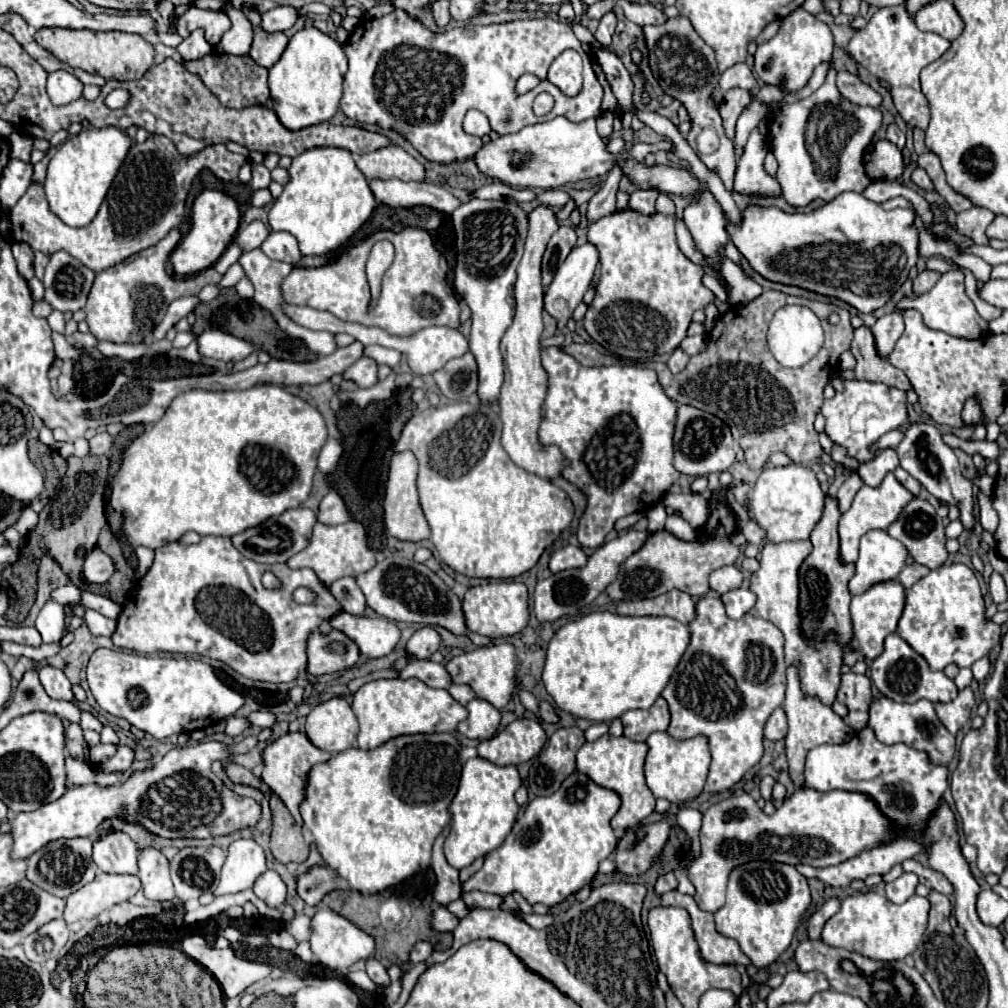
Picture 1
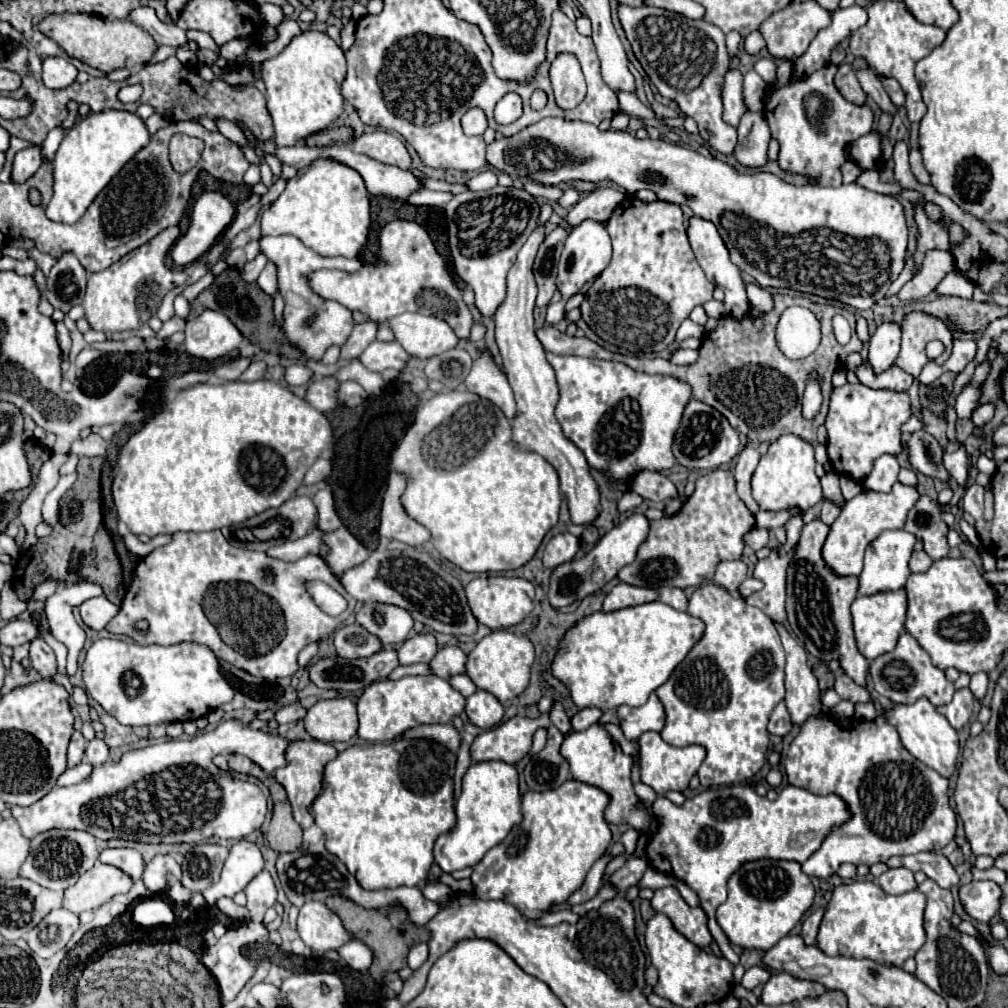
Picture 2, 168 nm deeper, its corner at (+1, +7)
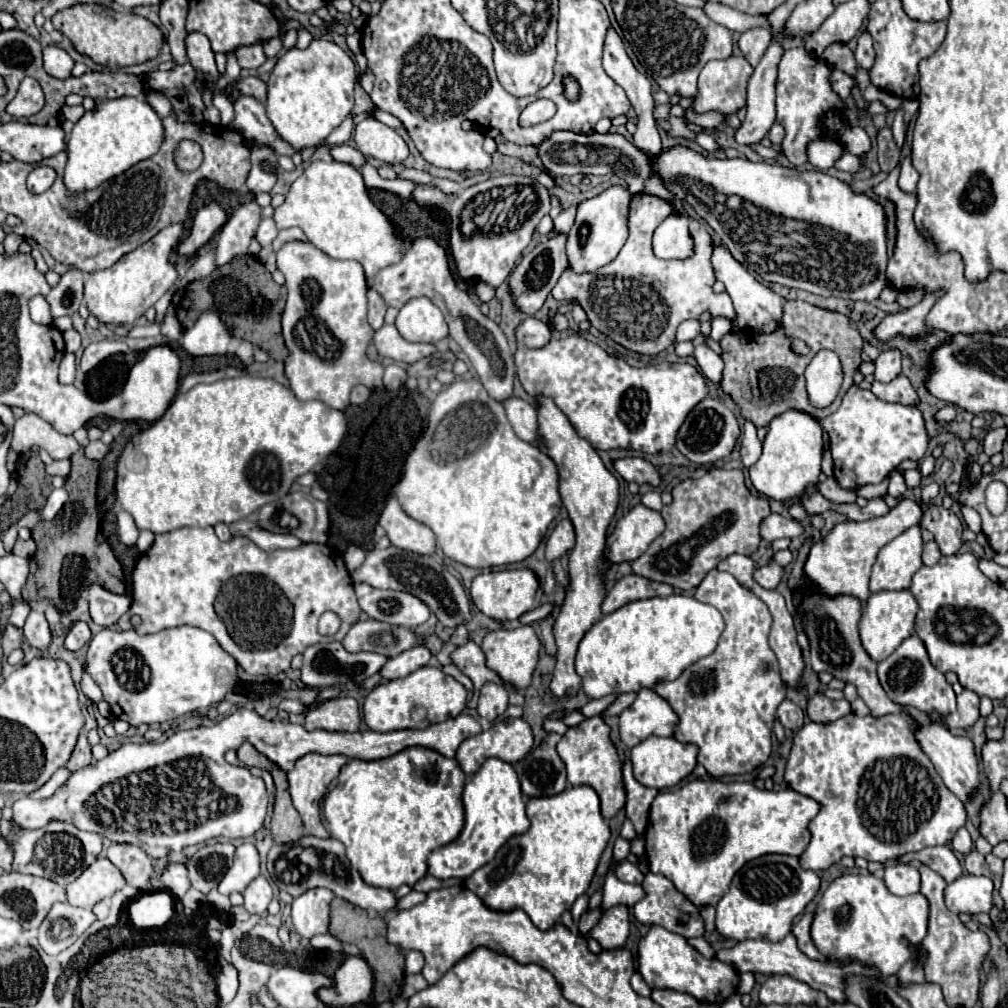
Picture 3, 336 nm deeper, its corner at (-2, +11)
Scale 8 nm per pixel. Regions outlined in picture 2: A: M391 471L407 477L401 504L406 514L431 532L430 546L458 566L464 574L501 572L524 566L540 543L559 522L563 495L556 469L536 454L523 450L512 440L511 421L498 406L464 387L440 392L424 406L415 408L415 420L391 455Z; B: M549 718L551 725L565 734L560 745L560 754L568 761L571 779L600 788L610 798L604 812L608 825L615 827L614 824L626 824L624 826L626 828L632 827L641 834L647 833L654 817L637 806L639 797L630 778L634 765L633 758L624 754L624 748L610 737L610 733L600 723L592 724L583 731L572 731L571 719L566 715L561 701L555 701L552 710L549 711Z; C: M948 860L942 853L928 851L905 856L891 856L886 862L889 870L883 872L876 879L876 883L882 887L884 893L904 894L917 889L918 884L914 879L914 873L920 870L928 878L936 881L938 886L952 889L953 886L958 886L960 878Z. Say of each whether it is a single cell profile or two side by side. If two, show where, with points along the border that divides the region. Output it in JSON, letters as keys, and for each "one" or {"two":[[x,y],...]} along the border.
{"A":"one","B":"one","C":{"two":[[889,869],[902,866],[907,867],[913,873]]}}

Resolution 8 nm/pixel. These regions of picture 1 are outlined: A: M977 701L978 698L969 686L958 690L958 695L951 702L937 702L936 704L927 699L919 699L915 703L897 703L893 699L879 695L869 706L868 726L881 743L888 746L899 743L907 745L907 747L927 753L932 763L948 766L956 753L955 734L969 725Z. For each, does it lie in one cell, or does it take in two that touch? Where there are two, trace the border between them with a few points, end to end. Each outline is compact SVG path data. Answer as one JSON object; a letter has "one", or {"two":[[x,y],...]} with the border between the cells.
{"A":{"two":[[934,704],[936,716],[954,734]]}}

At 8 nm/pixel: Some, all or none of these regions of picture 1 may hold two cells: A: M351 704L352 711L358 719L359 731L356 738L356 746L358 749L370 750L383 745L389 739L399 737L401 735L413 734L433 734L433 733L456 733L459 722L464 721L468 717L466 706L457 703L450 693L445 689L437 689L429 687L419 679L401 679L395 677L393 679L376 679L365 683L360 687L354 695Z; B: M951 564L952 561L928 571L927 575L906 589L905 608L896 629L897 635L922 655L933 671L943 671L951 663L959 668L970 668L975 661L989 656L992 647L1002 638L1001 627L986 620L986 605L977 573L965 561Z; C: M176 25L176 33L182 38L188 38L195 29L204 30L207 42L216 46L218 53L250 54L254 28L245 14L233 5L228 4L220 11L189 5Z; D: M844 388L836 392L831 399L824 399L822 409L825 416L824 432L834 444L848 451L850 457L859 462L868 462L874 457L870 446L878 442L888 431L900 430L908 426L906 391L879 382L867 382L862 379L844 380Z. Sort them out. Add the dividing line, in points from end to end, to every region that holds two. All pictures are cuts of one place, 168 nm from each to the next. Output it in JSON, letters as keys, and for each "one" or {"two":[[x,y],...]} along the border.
{"A":"one","B":"one","C":{"two":[[222,9],[230,21],[230,26],[221,36],[217,46]]},"D":"one"}

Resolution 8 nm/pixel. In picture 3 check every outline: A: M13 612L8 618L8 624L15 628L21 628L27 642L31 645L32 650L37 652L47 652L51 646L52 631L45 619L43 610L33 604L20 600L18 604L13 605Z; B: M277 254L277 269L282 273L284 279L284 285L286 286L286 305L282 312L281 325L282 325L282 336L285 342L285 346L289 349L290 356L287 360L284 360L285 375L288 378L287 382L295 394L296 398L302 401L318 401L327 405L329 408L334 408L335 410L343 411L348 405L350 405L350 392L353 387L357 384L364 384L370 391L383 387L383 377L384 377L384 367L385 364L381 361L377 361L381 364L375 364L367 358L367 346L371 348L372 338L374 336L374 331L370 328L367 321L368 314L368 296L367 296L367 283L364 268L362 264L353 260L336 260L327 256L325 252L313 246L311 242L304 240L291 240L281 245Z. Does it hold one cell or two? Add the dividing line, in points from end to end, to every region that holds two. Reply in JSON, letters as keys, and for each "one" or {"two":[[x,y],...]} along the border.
{"A":{"two":[[34,607],[28,613],[22,628]]},"B":"one"}

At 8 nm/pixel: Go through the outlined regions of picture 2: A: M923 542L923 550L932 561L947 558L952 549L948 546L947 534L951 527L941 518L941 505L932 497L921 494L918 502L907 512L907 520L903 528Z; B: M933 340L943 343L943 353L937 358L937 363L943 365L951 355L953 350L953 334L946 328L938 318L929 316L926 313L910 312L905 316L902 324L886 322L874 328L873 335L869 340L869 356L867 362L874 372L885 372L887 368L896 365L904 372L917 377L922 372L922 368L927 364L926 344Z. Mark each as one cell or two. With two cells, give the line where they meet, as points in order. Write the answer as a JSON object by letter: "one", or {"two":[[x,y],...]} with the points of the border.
{"A":"one","B":{"two":[[901,325],[900,348],[894,362],[895,364]]}}

